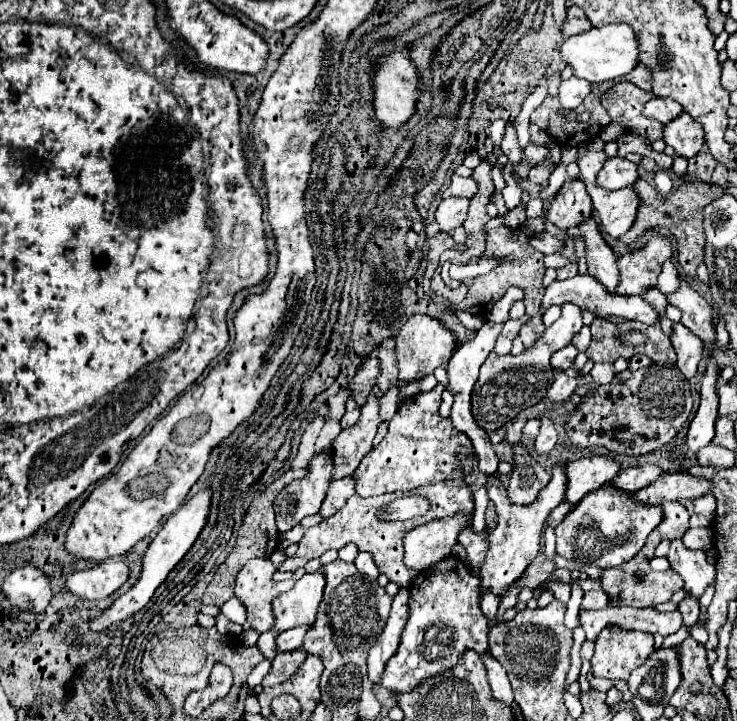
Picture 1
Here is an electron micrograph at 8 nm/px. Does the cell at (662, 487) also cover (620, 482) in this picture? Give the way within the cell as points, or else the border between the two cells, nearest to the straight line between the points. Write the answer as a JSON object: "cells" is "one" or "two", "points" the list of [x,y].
{"cells":"two","points":[[632,493],[637,493],[639,490],[645,488],[645,486],[650,486],[651,482],[654,482],[662,473]]}

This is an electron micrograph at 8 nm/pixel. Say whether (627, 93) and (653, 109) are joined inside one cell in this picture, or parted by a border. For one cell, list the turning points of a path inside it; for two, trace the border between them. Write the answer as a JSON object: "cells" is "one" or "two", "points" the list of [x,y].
{"cells":"two","points":[[654,97],[645,104],[642,113],[647,118],[655,119],[664,125]]}

